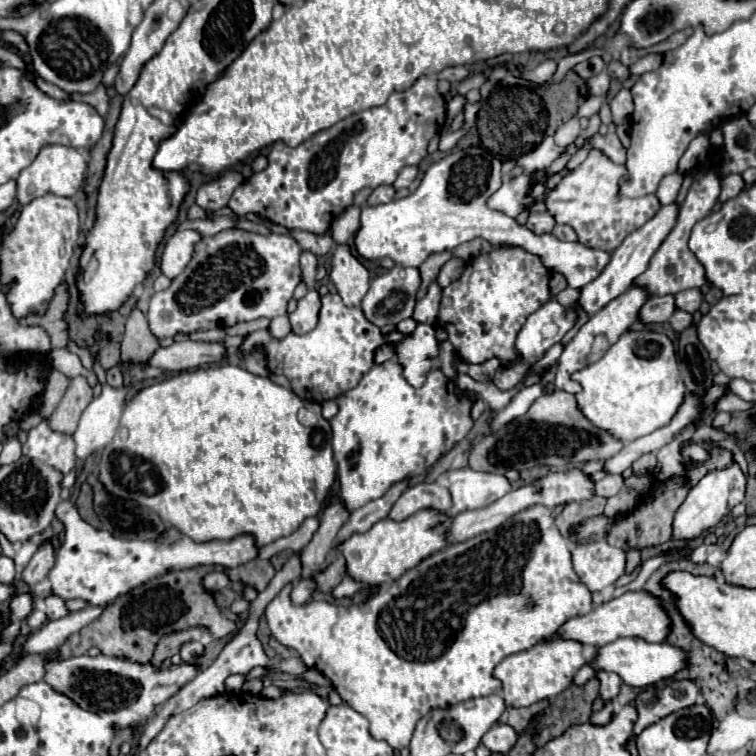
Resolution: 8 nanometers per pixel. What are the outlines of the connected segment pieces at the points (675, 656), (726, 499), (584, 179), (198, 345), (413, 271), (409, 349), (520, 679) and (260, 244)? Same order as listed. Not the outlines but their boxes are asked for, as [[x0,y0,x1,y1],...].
[[590,638,690,686],[672,464,746,542],[546,148,660,252],[150,340,226,372],[362,266,420,328],[396,324,440,386],[494,636,586,706],[148,230,302,338]]

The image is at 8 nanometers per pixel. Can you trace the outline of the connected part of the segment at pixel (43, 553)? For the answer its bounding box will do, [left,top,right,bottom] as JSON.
[22,540,54,586]

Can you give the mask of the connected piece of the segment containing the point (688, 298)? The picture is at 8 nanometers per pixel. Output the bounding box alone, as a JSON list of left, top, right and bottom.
[674,288,702,314]

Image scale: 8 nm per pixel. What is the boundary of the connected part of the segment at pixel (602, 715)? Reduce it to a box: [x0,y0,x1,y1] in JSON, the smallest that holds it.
[590,702,612,726]

